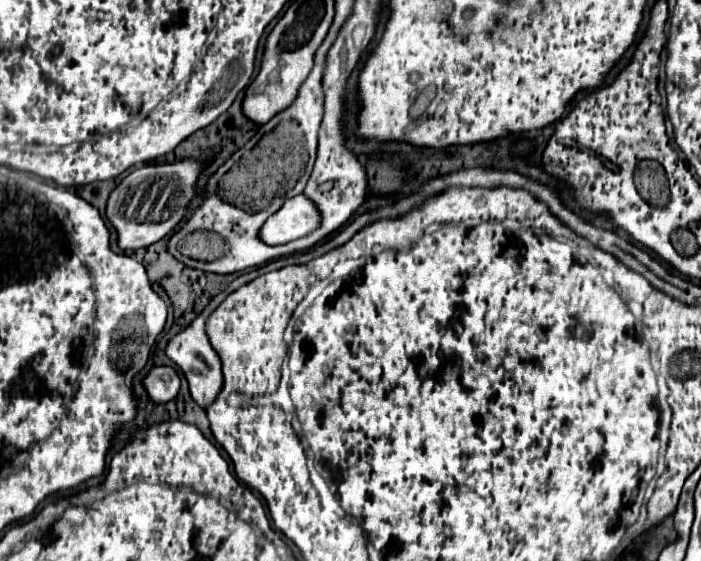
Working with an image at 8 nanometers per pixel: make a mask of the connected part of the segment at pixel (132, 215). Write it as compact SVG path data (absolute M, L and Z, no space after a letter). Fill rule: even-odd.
M182 160L176 164L150 164L150 166L142 166L134 172L130 172L108 196L106 202L106 216L110 220L110 224L114 226L114 230L118 232L118 246L120 250L136 250L136 248L144 248L150 246L162 238L166 238L184 218L188 212L188 204L194 198L194 186L196 180L202 172L202 162L200 160Z

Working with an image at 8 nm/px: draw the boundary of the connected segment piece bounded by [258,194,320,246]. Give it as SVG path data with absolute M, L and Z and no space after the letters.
M300 194L286 200L284 206L262 224L258 234L260 240L270 246L286 244L298 236L306 236L306 232L312 232L318 226L318 220L320 214L314 212L314 204Z

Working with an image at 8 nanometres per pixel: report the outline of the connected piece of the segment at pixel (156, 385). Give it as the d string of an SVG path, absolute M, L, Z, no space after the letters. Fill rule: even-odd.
M162 366L162 368L152 368L144 380L144 390L148 394L148 398L156 404L164 404L164 402L170 402L178 390L180 390L180 378L178 374L174 372L174 368L170 366ZM162 376L168 376L168 380L162 380Z

